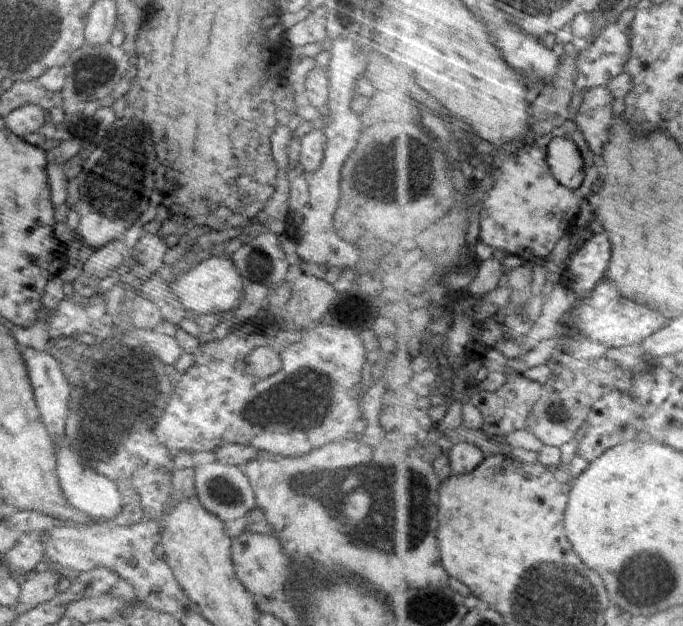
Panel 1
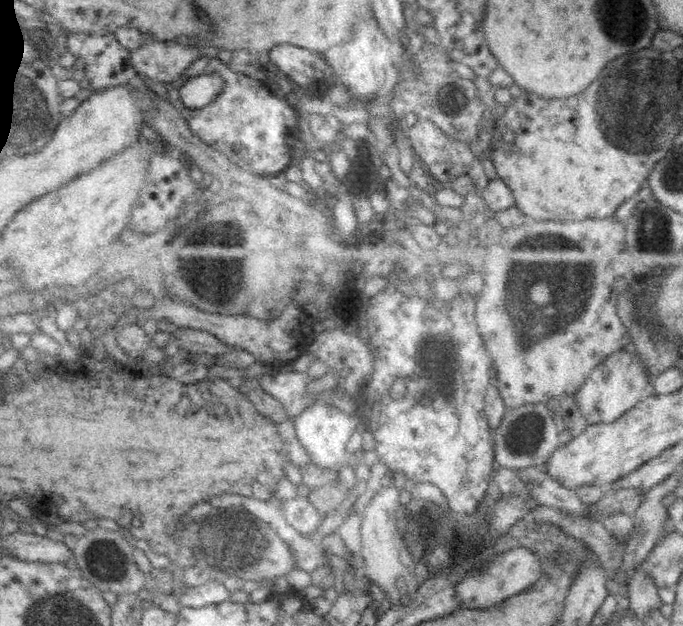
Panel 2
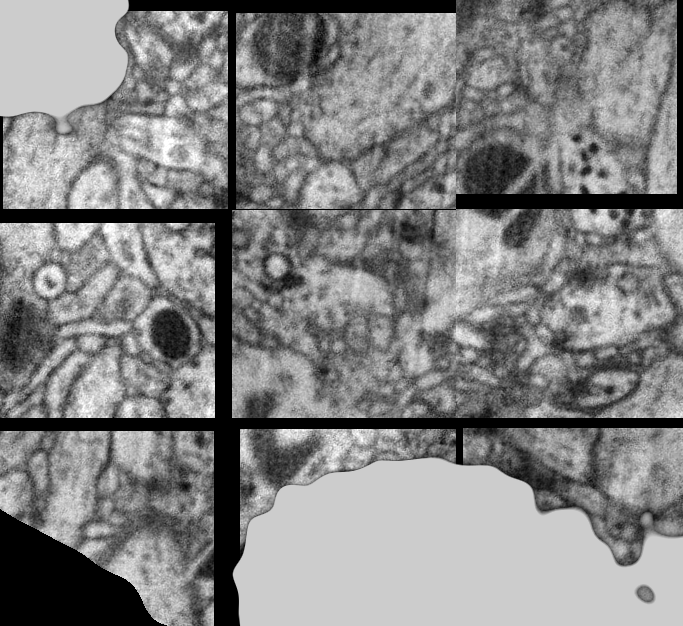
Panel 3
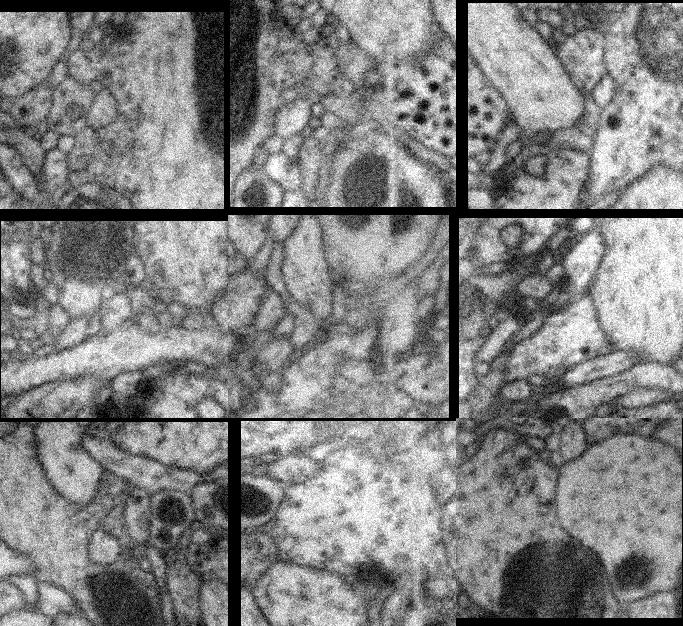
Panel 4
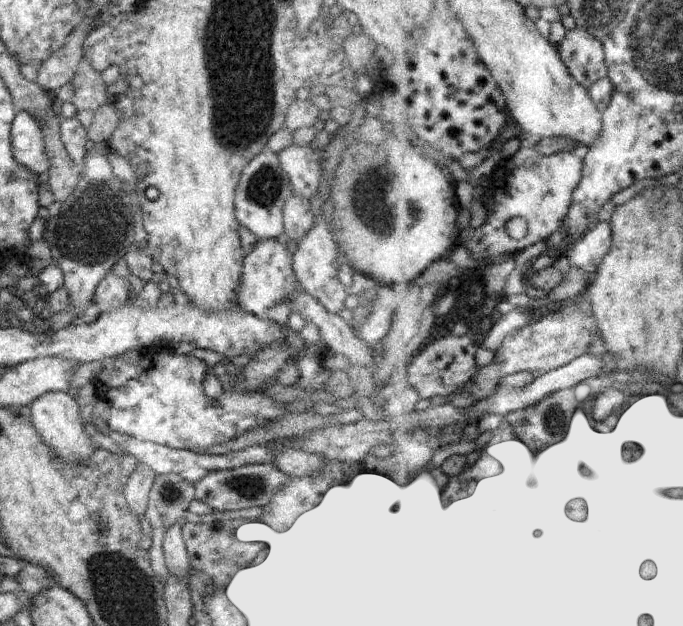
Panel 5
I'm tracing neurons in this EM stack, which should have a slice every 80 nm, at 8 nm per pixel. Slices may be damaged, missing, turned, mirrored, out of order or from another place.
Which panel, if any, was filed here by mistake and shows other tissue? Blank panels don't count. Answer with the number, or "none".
none

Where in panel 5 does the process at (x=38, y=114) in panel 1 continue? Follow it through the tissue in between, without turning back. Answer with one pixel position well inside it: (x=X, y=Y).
(x=28, y=147)

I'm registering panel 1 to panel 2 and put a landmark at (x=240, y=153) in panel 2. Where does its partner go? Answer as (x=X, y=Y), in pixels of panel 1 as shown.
(x=500, y=200)

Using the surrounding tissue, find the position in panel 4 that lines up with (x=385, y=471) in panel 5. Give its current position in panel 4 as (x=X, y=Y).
(x=397, y=479)

